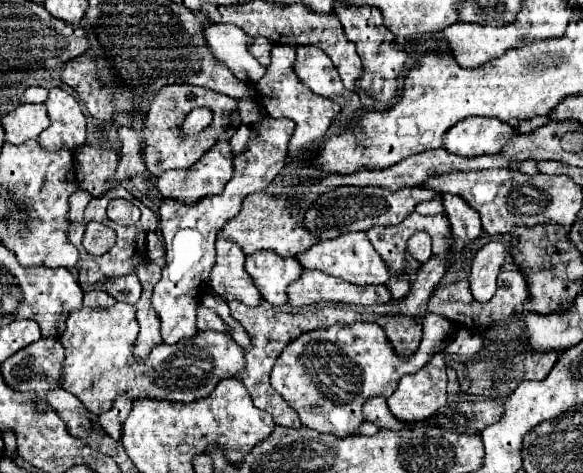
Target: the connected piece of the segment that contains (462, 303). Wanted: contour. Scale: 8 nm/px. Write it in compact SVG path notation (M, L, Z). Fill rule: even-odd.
M514 269L514 271L500 271L498 275L498 291L496 295L488 301L488 303L478 303L474 301L472 293L470 293L470 287L468 287L468 277L460 279L460 281L452 281L448 285L438 285L438 289L434 291L434 295L430 297L430 303L428 303L428 309L436 315L442 315L450 321L458 321L458 325L466 327L468 331L482 331L486 329L488 325L492 325L494 321L498 319L504 319L504 317L510 317L512 313L516 313L520 305L524 305L530 297L530 289L526 285L526 277L522 277L520 269Z

